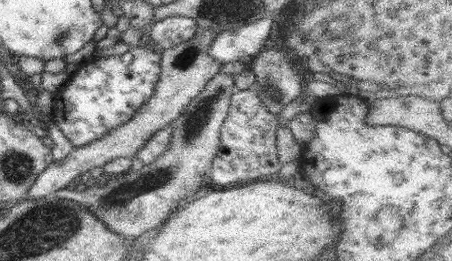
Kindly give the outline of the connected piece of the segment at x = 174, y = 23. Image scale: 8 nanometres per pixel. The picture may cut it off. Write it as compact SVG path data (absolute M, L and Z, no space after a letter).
M167 17L152 24L145 41L153 46L167 49L192 39L197 33L197 28L197 23L192 18Z

